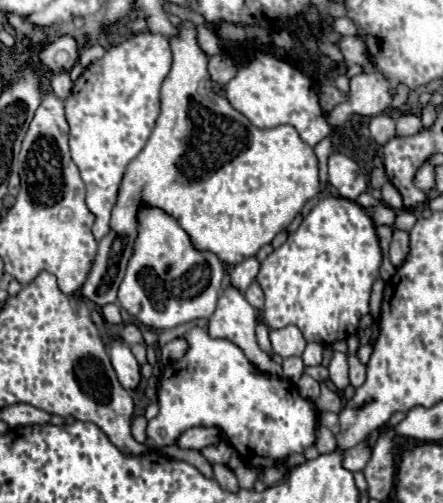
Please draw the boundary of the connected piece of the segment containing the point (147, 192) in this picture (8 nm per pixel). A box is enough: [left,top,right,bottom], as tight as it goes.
[82,21,320,307]

